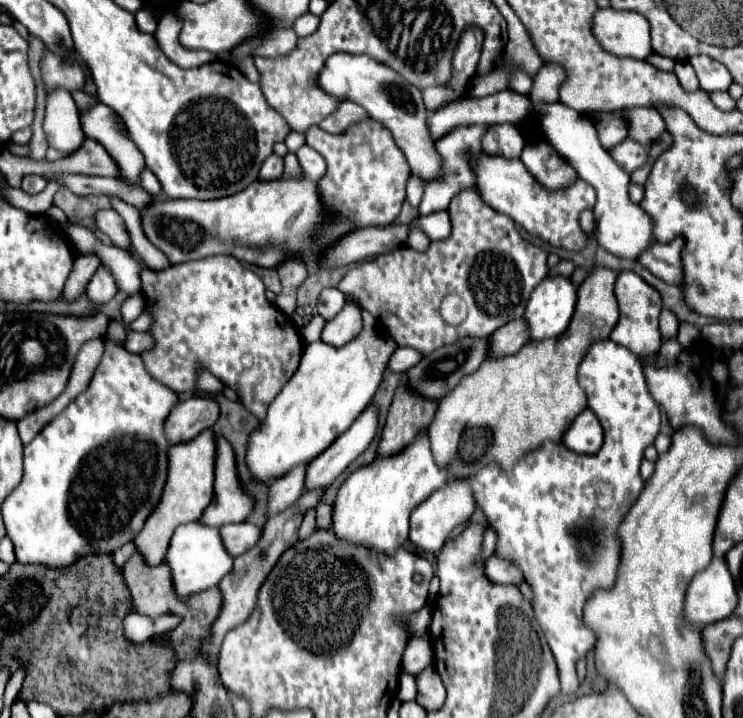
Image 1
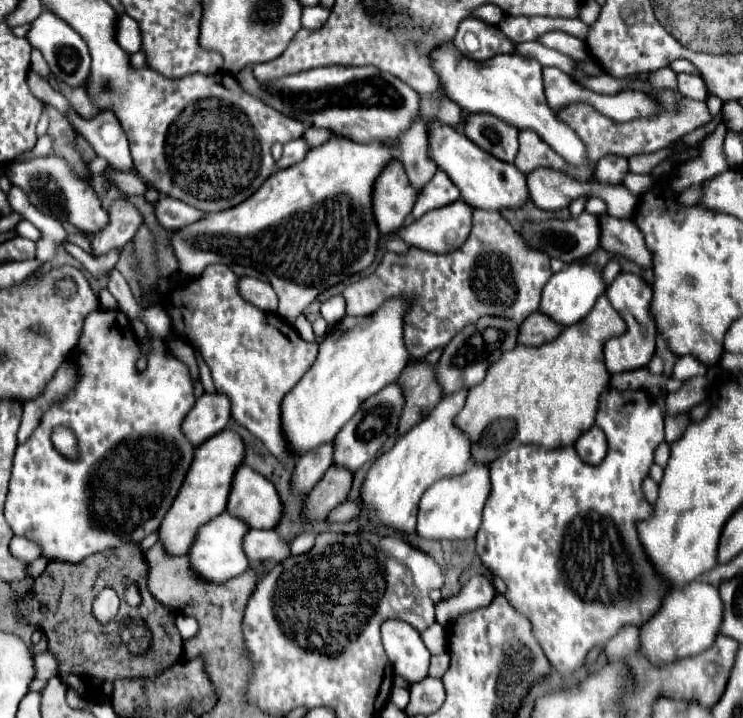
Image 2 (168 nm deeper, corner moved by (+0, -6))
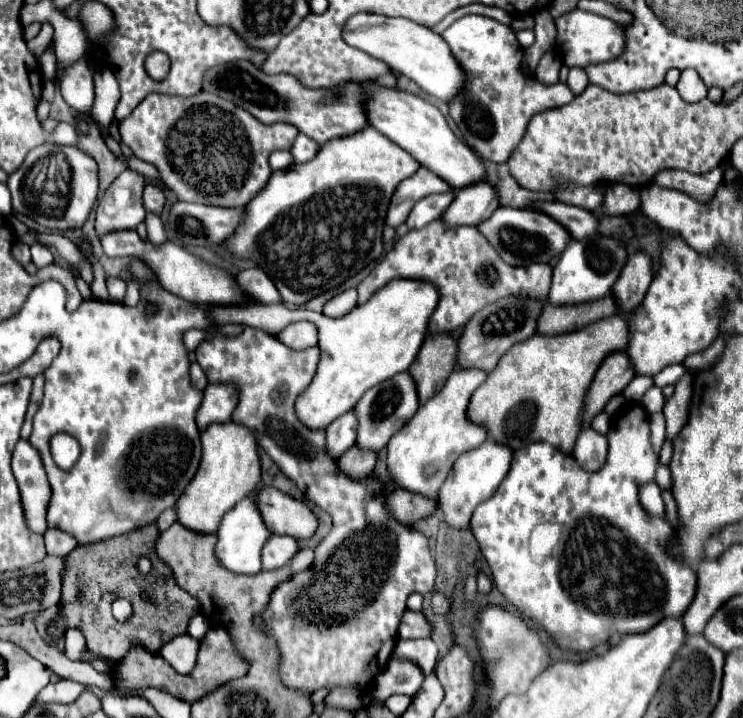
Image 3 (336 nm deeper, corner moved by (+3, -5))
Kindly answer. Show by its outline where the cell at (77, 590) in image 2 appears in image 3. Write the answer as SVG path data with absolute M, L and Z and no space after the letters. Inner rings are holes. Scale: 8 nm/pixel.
M158 525L136 529L128 535L118 535L112 539L102 539L100 543L80 545L66 557L64 587L62 587L62 615L48 629L50 635L58 637L70 627L80 627L86 641L90 641L90 651L102 655L110 661L120 661L132 643L142 643L146 649L160 649L168 639L184 635L188 621L200 613L200 603L196 597L184 593L172 569L156 555L156 541L160 537ZM148 557L152 561L152 571L148 575L138 573L138 559ZM140 587L156 597L156 605L142 601ZM116 599L128 599L132 603L134 615L128 623L118 623L112 617L112 603Z

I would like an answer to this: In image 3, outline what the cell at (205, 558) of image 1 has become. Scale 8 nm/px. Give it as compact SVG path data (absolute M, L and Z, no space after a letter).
M246 497L244 501L240 501L234 509L230 509L222 523L220 523L220 529L218 529L218 543L216 543L216 557L218 561L234 571L234 573L244 573L244 575L254 575L254 573L260 573L262 571L262 559L260 559L260 551L264 547L264 543L268 541L272 533L268 531L258 507L256 507L256 501L252 497Z

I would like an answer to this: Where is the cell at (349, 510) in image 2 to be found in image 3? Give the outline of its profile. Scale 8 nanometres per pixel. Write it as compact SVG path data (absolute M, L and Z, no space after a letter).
M400 487L390 495L388 503L392 503L390 509L392 509L394 517L406 525L414 525L416 521L426 519L438 511L436 497L424 499L424 495L416 495L416 493L404 491Z

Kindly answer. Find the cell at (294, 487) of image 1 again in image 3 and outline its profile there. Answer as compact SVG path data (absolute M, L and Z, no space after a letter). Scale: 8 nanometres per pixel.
M352 411L340 415L326 427L326 443L330 455L336 459L356 443L356 415Z

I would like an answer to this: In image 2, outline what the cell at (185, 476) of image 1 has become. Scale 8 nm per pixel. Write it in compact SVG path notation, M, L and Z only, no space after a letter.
M223 430L221 434L211 436L201 446L195 448L195 462L191 462L191 468L187 470L187 476L179 488L179 496L175 496L175 504L169 508L167 516L163 518L163 524L157 530L159 540L167 544L167 552L171 552L171 556L187 554L189 546L195 540L197 528L225 510L231 478L241 462L243 442L239 434L235 434L233 430Z

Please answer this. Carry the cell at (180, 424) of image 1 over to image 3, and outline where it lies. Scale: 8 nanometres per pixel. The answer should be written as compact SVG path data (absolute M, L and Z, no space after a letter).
M210 383L204 389L204 401L196 415L200 431L206 429L210 423L228 421L236 409L238 397L240 393L234 383Z

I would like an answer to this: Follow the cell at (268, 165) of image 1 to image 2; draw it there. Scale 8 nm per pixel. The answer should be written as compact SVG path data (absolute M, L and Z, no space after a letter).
M299 138L299 140L293 140L293 142L289 142L289 144L283 146L283 156L275 162L275 166L277 166L279 170L289 168L289 166L301 162L301 160L305 158L305 154L307 154L305 142L303 142L301 138Z

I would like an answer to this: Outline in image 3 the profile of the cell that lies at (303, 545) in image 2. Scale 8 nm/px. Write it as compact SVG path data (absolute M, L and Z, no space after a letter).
M300 549L294 559L290 561L290 567L294 573L300 573L300 571L306 571L308 567L312 567L314 563L314 551L312 549Z

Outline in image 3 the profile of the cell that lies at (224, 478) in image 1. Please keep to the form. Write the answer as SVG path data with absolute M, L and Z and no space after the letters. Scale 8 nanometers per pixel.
M264 487L258 495L252 495L258 509L276 535L290 535L294 539L310 539L318 529L318 517L308 509L304 501L292 499L274 487Z

